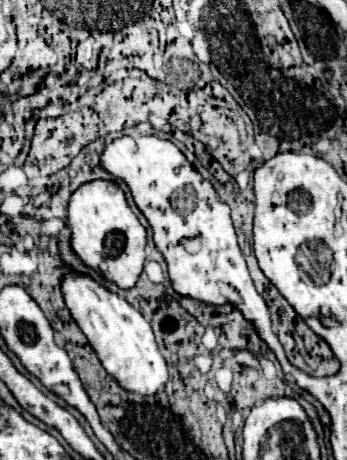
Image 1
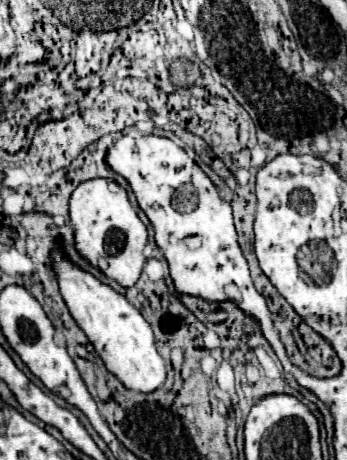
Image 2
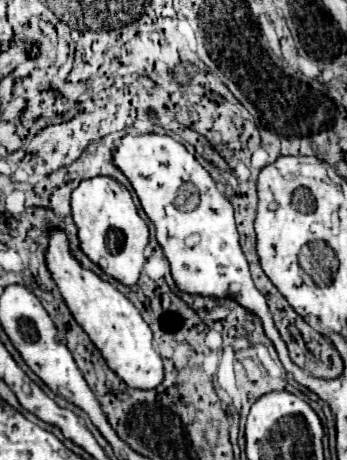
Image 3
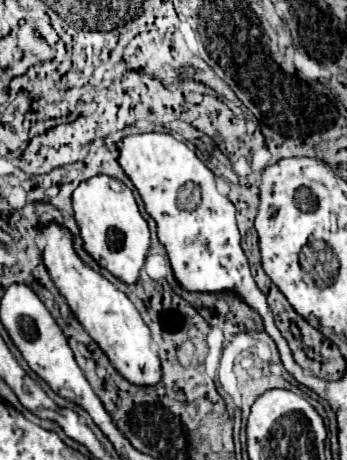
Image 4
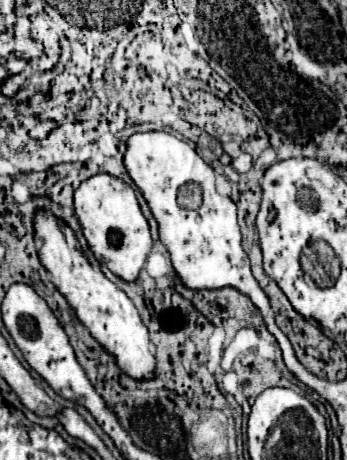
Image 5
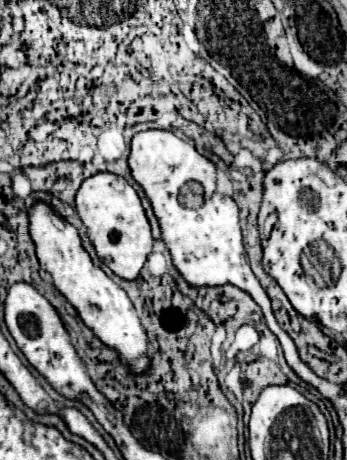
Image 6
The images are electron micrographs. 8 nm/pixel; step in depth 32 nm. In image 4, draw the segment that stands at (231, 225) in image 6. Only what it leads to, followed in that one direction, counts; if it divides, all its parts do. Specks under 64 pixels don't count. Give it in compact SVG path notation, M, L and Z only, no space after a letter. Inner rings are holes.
M158 132L126 136L120 144L118 164L132 180L132 184L168 184L168 216L172 216L172 240L162 246L166 248L178 284L188 292L238 294L244 304L248 304L262 316L264 328L276 342L286 370L308 388L308 380L312 380L312 374L302 372L302 368L290 358L290 348L276 328L272 312L266 304L266 296L252 280L248 260L240 248L240 234L234 222L234 206L216 190L214 174L184 142L176 140L172 134Z

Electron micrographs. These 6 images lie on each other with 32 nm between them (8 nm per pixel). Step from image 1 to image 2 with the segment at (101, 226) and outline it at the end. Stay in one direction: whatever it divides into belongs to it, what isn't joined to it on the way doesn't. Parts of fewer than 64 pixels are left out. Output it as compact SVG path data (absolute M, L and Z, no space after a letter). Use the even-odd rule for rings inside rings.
M106 178L80 184L70 198L70 224L74 228L74 246L84 260L124 288L136 284L146 262L144 246L148 242L148 232L136 216L122 186Z

